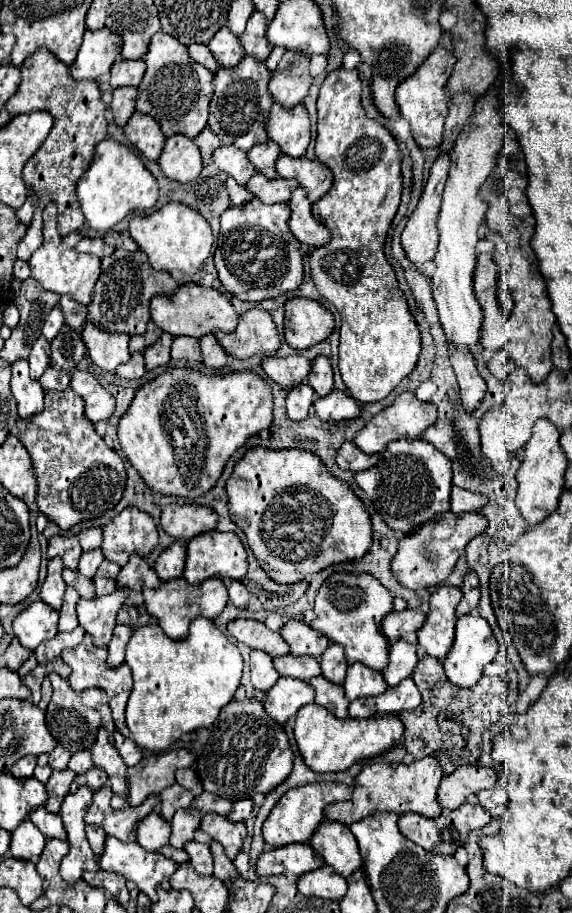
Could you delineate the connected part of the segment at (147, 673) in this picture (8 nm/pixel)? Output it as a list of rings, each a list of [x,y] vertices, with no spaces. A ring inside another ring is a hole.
[[[204,616],[192,620],[184,640],[168,638],[158,624],[136,628],[126,648],[126,662],[134,676],[126,724],[132,740],[148,752],[164,752],[184,732],[210,726],[220,708],[234,698],[242,676],[240,650]]]

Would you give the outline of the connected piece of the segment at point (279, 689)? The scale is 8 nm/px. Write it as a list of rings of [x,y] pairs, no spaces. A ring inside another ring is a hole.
[[[290,676],[278,678],[278,682],[266,692],[264,710],[272,720],[284,724],[290,720],[302,706],[314,702],[312,686],[304,680],[292,680]]]

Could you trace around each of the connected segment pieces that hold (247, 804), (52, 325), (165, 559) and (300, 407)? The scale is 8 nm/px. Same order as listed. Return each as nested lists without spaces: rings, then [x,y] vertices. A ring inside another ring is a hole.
[[[248,798],[248,800],[238,800],[238,802],[234,802],[234,806],[232,806],[232,812],[228,814],[228,820],[232,820],[232,822],[238,822],[238,820],[246,820],[248,816],[250,816],[250,812],[252,812],[252,800]]]
[[[56,306],[56,308],[48,314],[48,318],[46,318],[44,326],[42,326],[42,334],[46,336],[46,340],[52,340],[52,338],[60,332],[62,324],[64,324],[64,312],[62,312],[60,306]]]
[[[174,542],[156,558],[154,570],[156,570],[158,578],[162,582],[166,582],[166,580],[172,580],[176,576],[182,576],[184,560],[186,560],[186,550],[178,542]]]
[[[300,384],[292,390],[288,390],[286,398],[286,410],[292,420],[304,420],[310,414],[310,406],[314,402],[314,392],[308,384]]]

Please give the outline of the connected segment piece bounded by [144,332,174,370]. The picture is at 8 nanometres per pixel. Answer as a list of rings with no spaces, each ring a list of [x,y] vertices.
[[[164,332],[156,344],[150,344],[144,350],[144,358],[146,358],[146,368],[148,370],[170,362],[170,346],[172,346],[172,340],[174,340],[174,336],[168,336]]]

